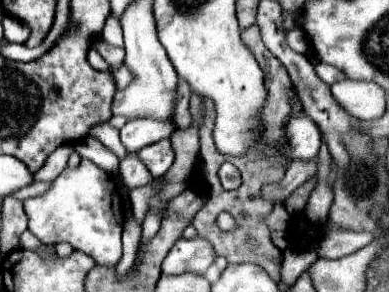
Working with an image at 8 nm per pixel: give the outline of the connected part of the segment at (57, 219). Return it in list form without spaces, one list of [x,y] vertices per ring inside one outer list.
[[[88,159],[76,169],[66,167],[42,195],[24,201],[28,215],[28,229],[44,245],[56,245],[68,241],[74,249],[90,255],[96,265],[116,267],[122,257],[122,223],[124,223],[124,201],[116,189],[110,173],[100,169]]]

